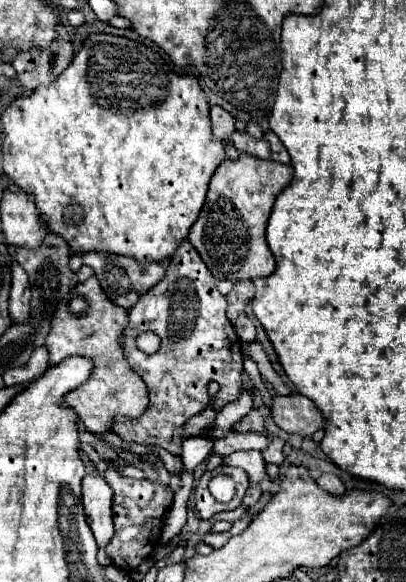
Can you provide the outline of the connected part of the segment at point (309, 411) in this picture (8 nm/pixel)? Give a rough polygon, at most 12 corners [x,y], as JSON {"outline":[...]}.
{"outline":[[273,395],[271,417],[289,433],[311,437],[325,425],[303,395]]}

